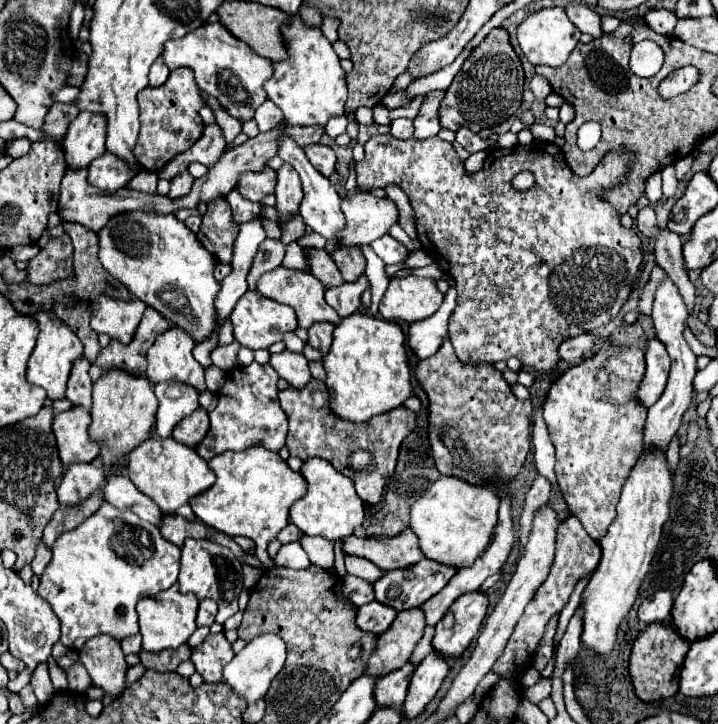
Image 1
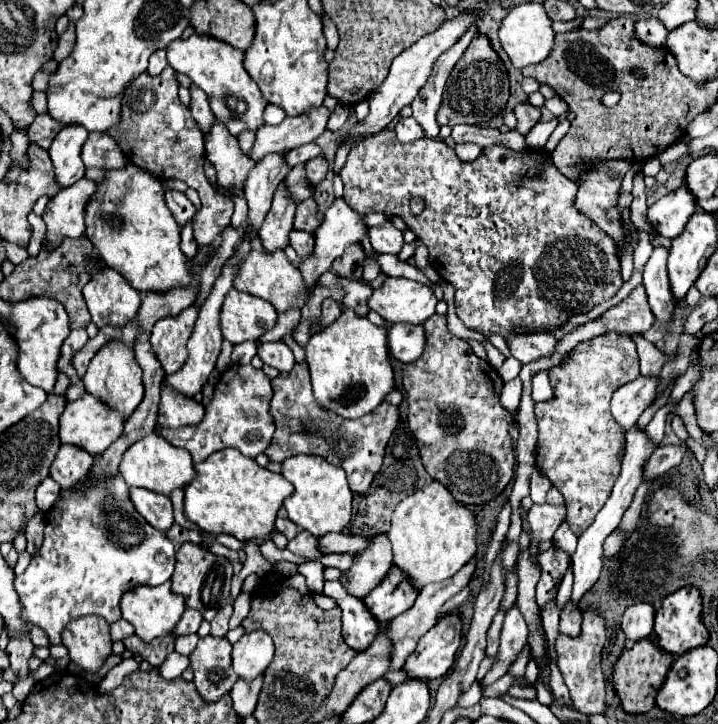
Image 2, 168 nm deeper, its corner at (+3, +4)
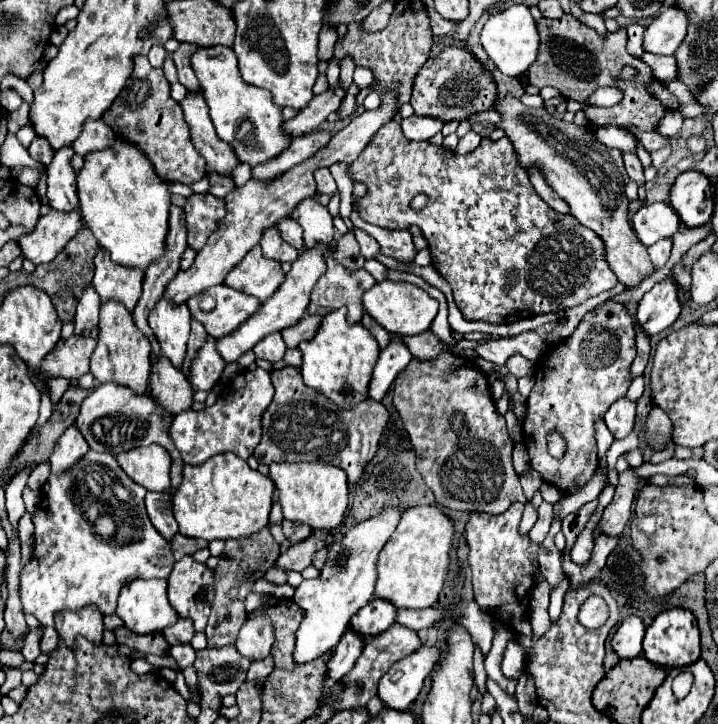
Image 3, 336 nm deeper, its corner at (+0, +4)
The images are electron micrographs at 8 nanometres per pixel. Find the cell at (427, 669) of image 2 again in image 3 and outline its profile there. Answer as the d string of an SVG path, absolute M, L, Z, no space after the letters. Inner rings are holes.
M420 646L416 652L406 656L406 660L398 660L386 676L382 676L378 686L378 696L386 706L392 708L410 708L410 704L420 694L424 680L438 666L442 652L436 646Z

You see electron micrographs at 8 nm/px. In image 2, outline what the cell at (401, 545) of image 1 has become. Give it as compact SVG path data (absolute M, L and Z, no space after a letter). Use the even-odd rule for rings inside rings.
M343 532L343 534L325 534L325 536L319 536L317 538L317 548L323 552L323 554L341 554L341 552L347 552L347 554L355 554L355 552L361 552L363 548L367 548L369 540L365 536L353 536L349 532Z

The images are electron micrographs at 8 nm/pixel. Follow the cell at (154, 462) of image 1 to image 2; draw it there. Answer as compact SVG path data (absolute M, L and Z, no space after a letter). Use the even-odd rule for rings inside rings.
M159 434L145 436L145 438L137 440L131 448L127 448L123 454L123 460L119 464L119 472L129 486L147 488L151 492L159 492L165 496L169 496L175 488L185 488L187 482L191 482L195 476L189 452L185 452L183 448L171 446Z

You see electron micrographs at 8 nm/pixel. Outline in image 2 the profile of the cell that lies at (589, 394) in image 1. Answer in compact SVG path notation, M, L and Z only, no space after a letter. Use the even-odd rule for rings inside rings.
M607 332L577 344L569 358L569 362L549 370L553 398L535 404L539 428L535 466L563 494L567 522L579 536L603 508L619 476L619 452L623 450L625 434L609 412L609 400L621 384L639 376L639 358L635 342L619 332Z

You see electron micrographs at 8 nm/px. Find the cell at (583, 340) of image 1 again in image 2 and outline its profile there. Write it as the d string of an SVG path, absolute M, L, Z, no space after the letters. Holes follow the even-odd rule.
M531 332L519 334L515 340L507 340L507 346L513 358L517 358L521 364L527 364L541 356L549 356L555 350L557 340L551 332Z

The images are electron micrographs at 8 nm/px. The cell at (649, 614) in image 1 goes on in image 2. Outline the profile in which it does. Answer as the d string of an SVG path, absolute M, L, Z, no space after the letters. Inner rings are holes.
M643 602L633 604L625 610L621 618L621 630L625 632L627 640L639 642L653 634L653 620L655 620L655 608L651 604Z

